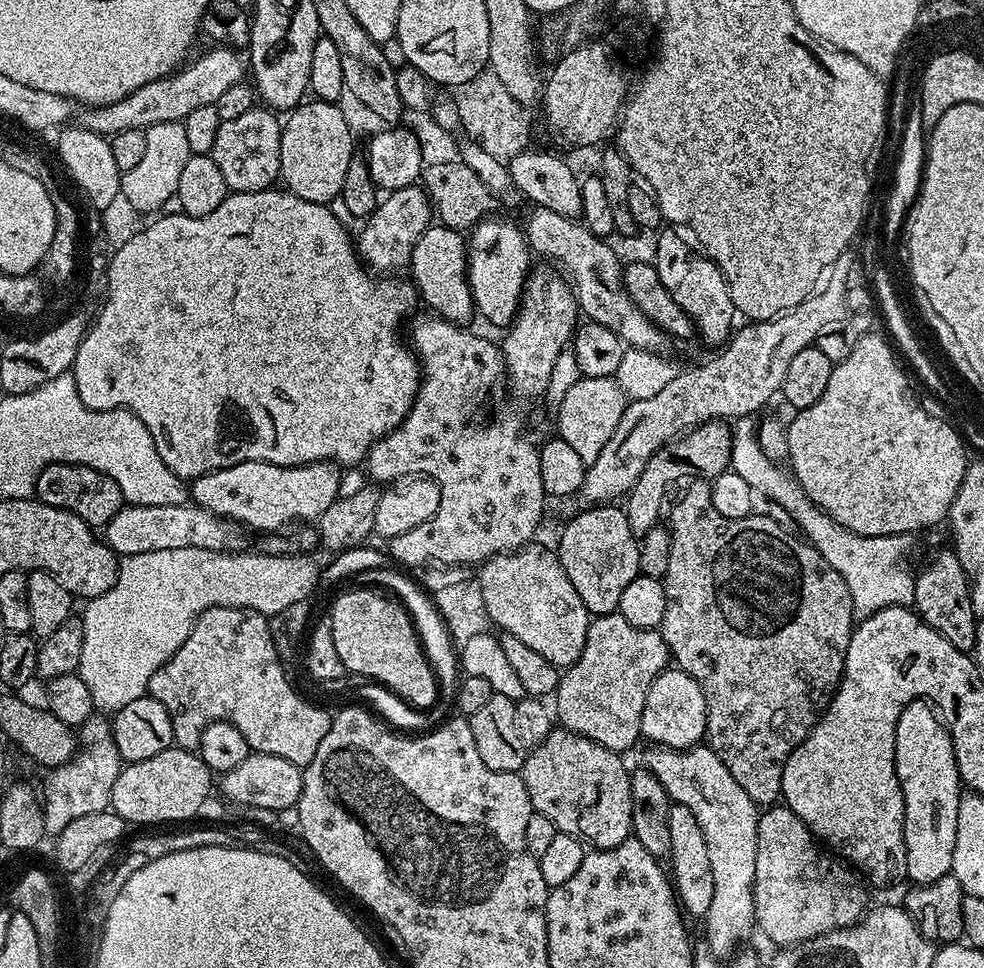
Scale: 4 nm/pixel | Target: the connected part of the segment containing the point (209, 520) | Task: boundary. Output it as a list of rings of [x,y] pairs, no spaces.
[[[191,503],[170,506],[142,506],[130,504],[118,510],[114,518],[103,529],[102,536],[118,557],[145,554],[154,550],[178,550],[179,548],[201,548],[211,552],[236,550],[241,547],[241,525],[235,520],[225,520],[197,508]]]

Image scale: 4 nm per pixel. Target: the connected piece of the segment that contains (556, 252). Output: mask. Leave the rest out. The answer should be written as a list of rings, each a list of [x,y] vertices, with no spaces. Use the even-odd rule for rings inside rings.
[[[533,207],[524,225],[525,239],[528,241],[529,249],[536,255],[542,254],[548,258],[554,258],[556,261],[566,264],[568,270],[567,275],[576,293],[576,301],[579,311],[591,323],[606,326],[608,329],[614,329],[629,347],[646,349],[648,351],[659,351],[662,348],[666,334],[660,328],[654,326],[652,321],[648,320],[636,304],[632,303],[629,298],[628,291],[624,288],[623,281],[623,265],[619,260],[613,248],[608,246],[608,242],[601,237],[593,235],[587,227],[572,219],[564,217],[554,212],[554,210],[546,210],[545,207]]]

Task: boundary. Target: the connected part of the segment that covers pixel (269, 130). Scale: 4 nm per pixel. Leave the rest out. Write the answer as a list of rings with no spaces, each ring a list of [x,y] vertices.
[[[254,106],[246,110],[246,114],[238,118],[221,120],[218,126],[218,138],[214,138],[214,146],[210,153],[218,170],[222,170],[222,178],[226,178],[229,193],[233,192],[263,192],[273,187],[272,183],[280,180],[280,167],[282,166],[282,124],[277,113],[264,106]]]

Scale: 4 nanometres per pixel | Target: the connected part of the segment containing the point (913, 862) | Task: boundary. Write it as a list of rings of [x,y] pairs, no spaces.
[[[924,698],[911,700],[902,710],[894,730],[894,762],[904,799],[906,876],[916,886],[934,883],[951,873],[962,795],[954,737],[949,725],[928,702]]]

